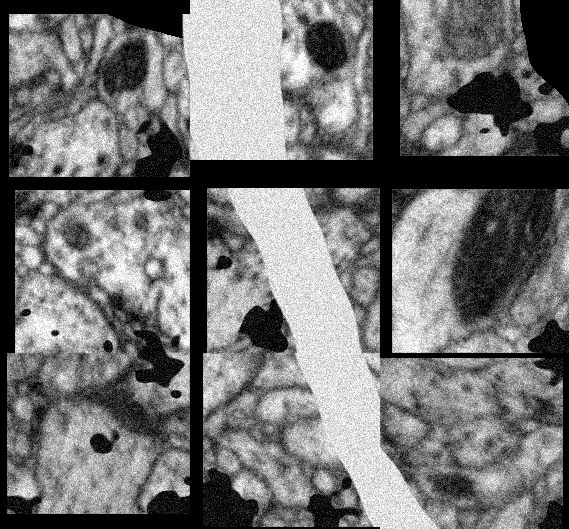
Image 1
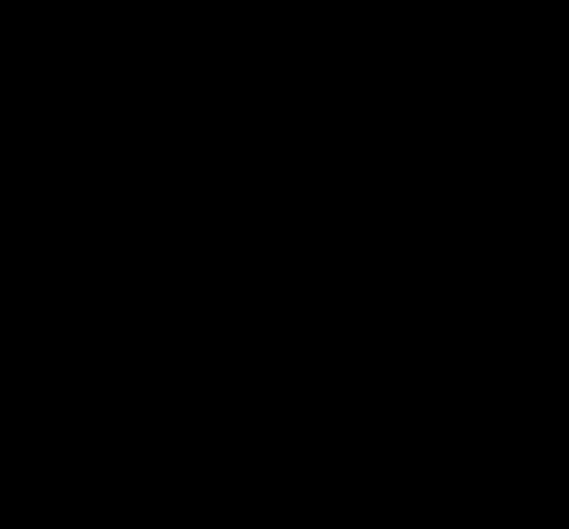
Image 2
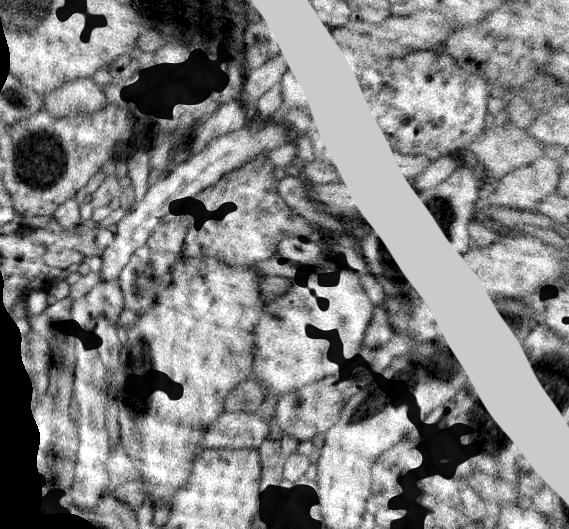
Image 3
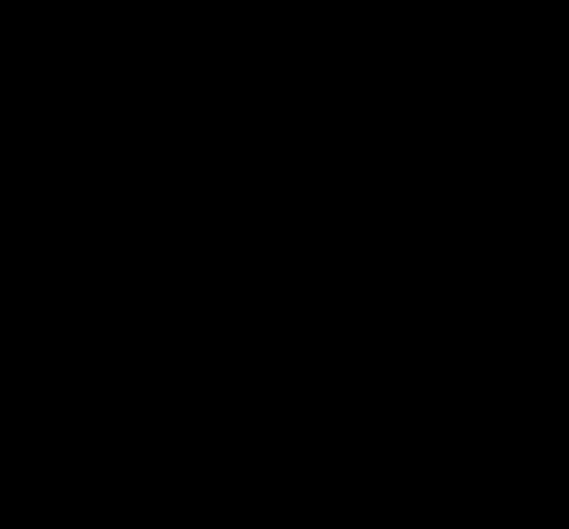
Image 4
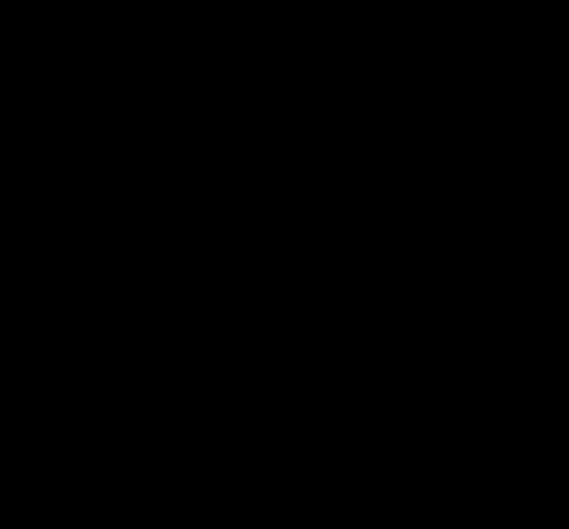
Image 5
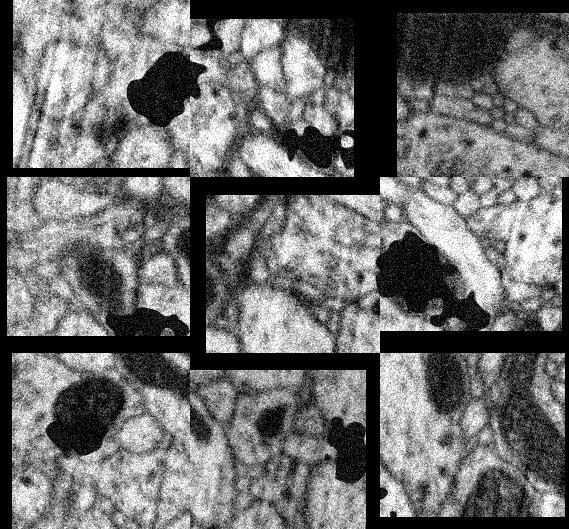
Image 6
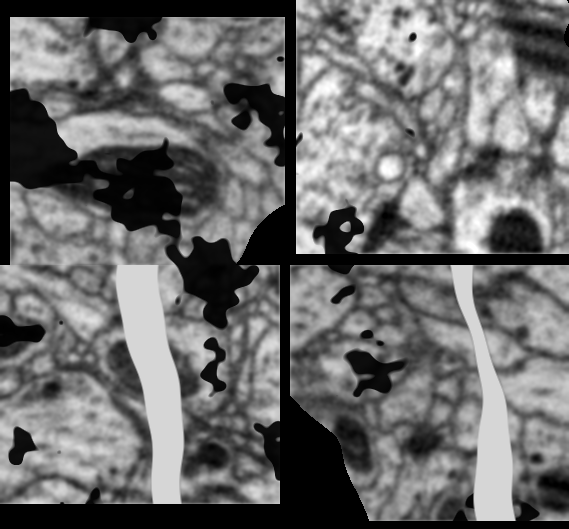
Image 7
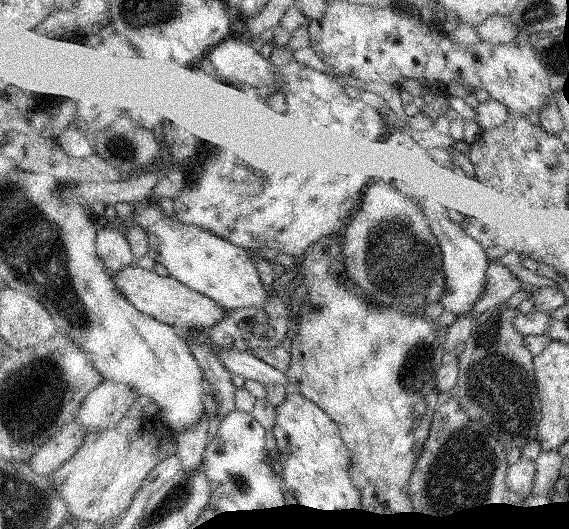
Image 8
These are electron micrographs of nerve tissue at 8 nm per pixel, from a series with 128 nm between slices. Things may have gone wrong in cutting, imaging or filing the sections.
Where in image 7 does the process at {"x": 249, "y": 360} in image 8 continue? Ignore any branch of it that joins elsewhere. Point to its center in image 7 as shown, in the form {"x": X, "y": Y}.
{"x": 495, "y": 347}

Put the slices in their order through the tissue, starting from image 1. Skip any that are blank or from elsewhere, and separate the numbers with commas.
1, 7, 8, 6, 3

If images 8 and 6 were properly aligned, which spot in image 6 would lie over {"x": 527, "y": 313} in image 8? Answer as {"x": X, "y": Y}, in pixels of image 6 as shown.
{"x": 553, "y": 361}

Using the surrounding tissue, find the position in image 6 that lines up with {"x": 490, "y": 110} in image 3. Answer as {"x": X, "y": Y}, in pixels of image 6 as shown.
{"x": 141, "y": 130}

